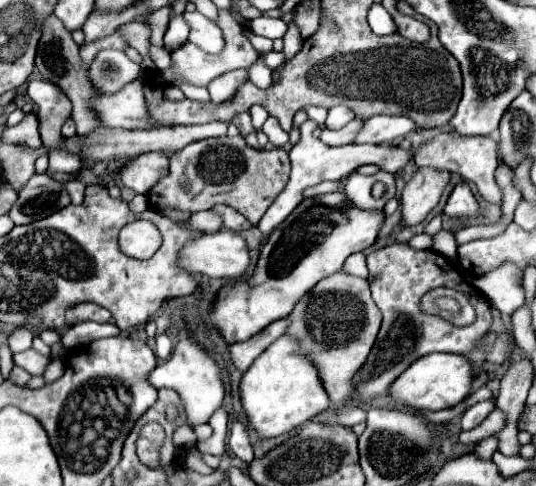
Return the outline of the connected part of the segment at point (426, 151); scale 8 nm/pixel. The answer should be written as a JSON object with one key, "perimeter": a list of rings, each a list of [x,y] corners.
{"perimeter":[[[441,133],[425,143],[419,145],[417,153],[413,155],[417,167],[437,167],[447,171],[457,171],[465,181],[473,181],[481,197],[489,203],[501,205],[503,195],[495,183],[495,169],[499,167],[497,159],[497,143],[491,137],[461,137],[457,133]]]}

